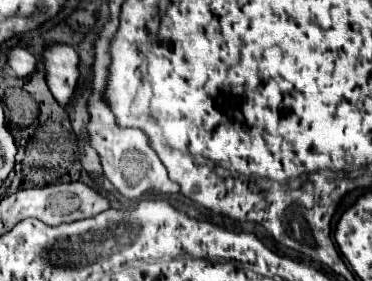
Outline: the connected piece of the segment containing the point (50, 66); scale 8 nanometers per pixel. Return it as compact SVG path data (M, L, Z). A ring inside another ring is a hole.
M55 44L45 48L47 84L55 100L67 106L79 84L79 54L67 44Z

